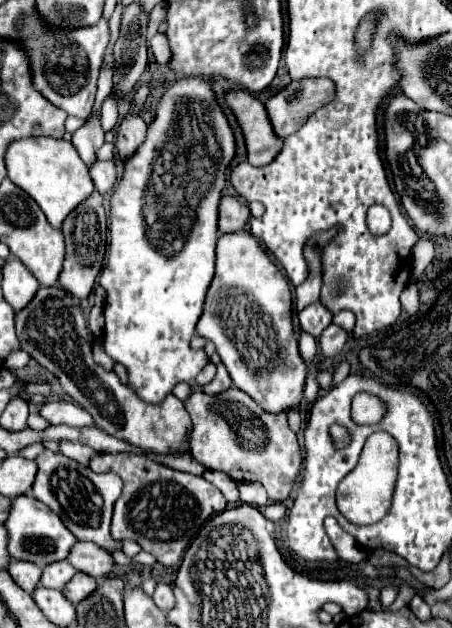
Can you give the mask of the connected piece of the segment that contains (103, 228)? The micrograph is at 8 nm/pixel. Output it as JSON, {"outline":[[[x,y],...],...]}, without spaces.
{"outline":[[[93,192],[87,200],[83,200],[63,222],[61,228],[65,236],[65,262],[63,270],[59,274],[59,284],[71,292],[77,300],[83,300],[89,296],[95,278],[99,270],[103,268],[103,258],[105,258],[105,246],[107,246],[107,216],[103,208],[103,198]]]}

